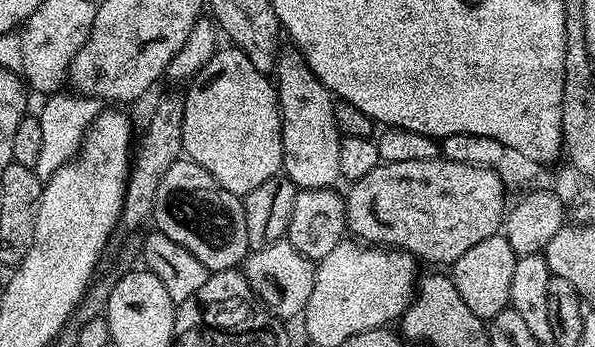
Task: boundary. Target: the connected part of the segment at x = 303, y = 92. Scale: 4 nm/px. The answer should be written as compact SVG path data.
M286 45L278 52L278 61L276 64L276 90L278 93L278 111L282 115L282 171L286 178L294 182L294 186L304 191L325 191L335 186L334 182L340 179L340 132L338 130L338 122L334 116L335 96L330 94L325 85L316 77L316 73L312 73L312 69L306 63L306 59L298 52L297 47Z

